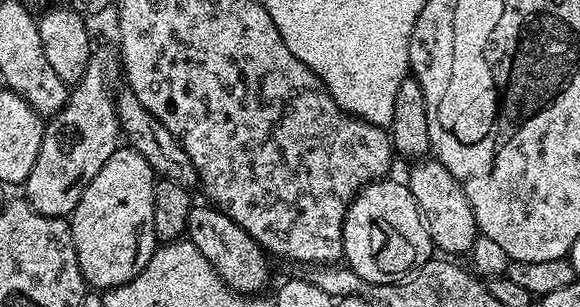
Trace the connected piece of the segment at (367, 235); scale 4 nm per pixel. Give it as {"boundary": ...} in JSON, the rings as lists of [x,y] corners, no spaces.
{"boundary":[[[393,178],[374,180],[352,199],[344,216],[343,259],[367,284],[395,284],[421,268],[433,255],[428,227],[416,209],[407,183]]]}

